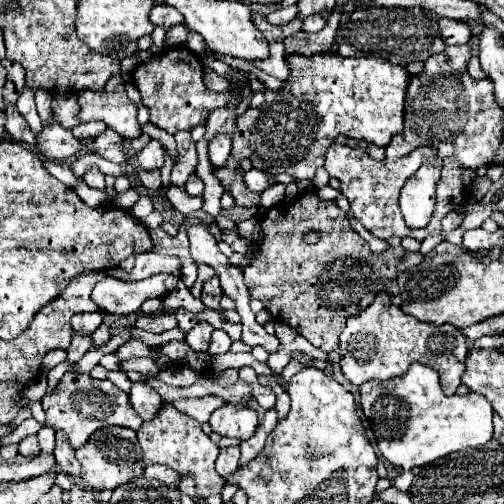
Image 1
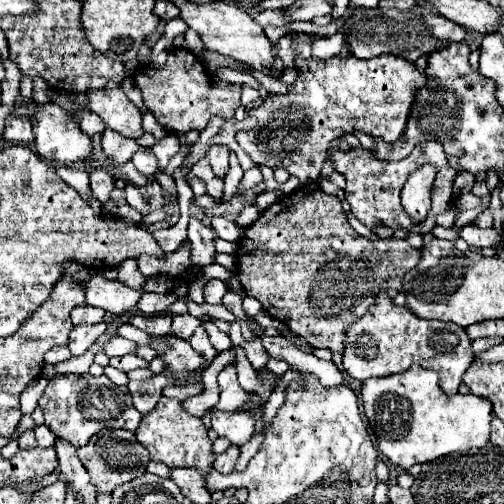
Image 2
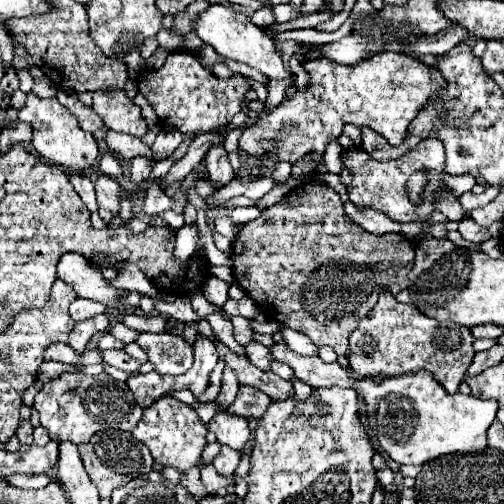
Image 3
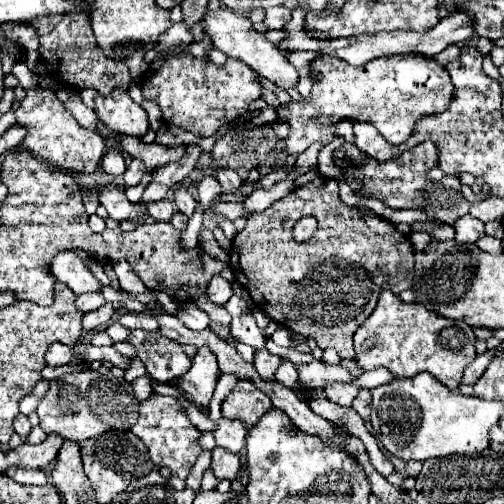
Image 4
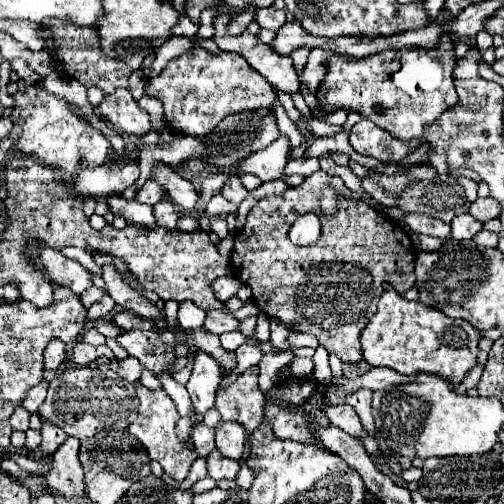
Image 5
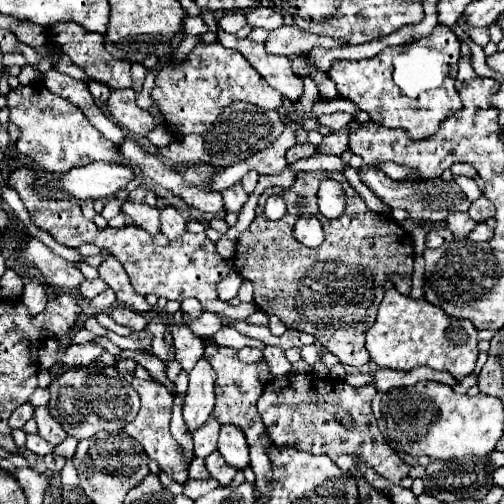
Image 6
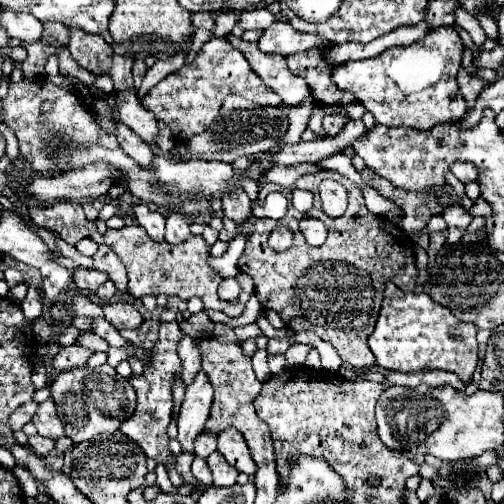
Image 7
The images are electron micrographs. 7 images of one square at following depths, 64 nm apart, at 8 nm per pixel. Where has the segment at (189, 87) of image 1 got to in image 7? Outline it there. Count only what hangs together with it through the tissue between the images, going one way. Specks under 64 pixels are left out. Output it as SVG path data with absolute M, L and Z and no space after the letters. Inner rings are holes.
M212 38L208 40L196 54L194 62L184 64L178 72L168 74L162 78L142 100L144 108L156 114L158 120L166 122L172 130L176 140L188 140L194 134L200 134L208 130L208 126L216 120L218 108L222 106L224 98L228 94L240 94L244 98L250 98L256 104L264 106L280 106L282 100L276 96L266 84L252 72L246 58L236 50L230 42L224 38Z

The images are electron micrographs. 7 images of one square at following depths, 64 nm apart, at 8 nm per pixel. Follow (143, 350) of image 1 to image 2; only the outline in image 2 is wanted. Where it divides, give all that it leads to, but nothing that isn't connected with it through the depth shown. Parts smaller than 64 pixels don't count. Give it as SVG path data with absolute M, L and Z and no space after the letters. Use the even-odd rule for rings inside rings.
M114 336L114 338L110 338L110 342L106 346L106 354L110 358L114 358L114 356L126 356L126 354L136 354L136 348L138 348L136 342L130 342L126 338Z

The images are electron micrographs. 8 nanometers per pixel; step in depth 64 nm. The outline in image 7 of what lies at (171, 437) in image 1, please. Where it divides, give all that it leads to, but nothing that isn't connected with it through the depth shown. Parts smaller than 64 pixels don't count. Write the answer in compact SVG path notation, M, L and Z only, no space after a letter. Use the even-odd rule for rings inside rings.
M160 310L160 338L156 342L156 350L152 352L152 364L144 366L144 374L142 376L132 376L130 384L134 386L136 394L138 394L138 406L136 412L120 426L120 430L124 432L124 436L128 436L130 440L138 442L144 450L144 454L152 460L156 460L158 464L164 464L168 468L168 474L172 478L172 482L176 486L182 484L182 476L178 474L178 470L174 468L174 464L170 464L172 460L172 452L168 448L168 424L172 418L172 410L174 410L174 400L172 400L172 380L176 376L176 372L182 370L182 362L176 354L176 346L180 342L180 338L184 336L184 332L180 330L178 322L176 322L176 312L174 310Z

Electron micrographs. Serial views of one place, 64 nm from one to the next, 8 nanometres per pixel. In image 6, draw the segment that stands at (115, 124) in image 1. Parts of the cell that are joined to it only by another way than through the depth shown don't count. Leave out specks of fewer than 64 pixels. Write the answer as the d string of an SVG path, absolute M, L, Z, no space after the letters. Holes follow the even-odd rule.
M114 90L106 102L108 112L112 116L112 120L138 136L148 134L154 128L154 118L148 110L142 110L136 106L136 98L134 98L134 90Z

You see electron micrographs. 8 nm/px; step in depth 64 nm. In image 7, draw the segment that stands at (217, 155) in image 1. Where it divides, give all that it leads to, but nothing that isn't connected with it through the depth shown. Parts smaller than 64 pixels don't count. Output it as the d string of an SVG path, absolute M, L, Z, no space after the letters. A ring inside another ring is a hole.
M236 190L236 192L228 192L222 196L222 212L224 216L232 218L236 224L244 222L246 216L250 216L252 206L250 206L250 198L246 196L244 190Z

